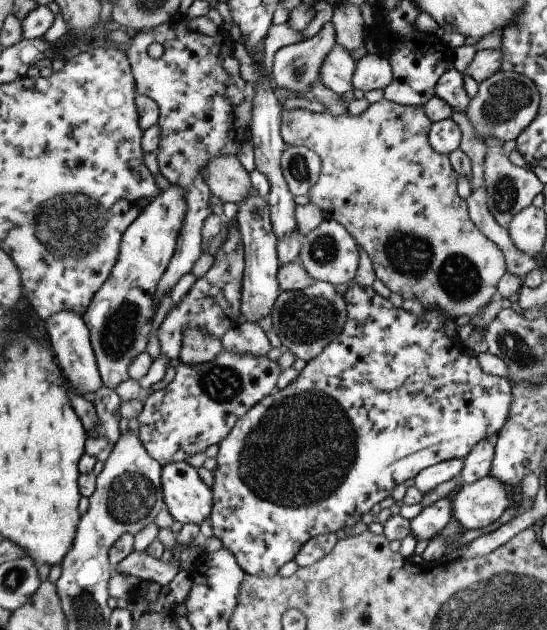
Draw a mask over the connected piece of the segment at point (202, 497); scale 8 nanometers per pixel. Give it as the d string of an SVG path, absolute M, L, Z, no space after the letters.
M185 461L169 463L162 471L162 488L166 504L177 521L199 526L205 519L210 519L215 503L214 489L203 481L197 468Z

